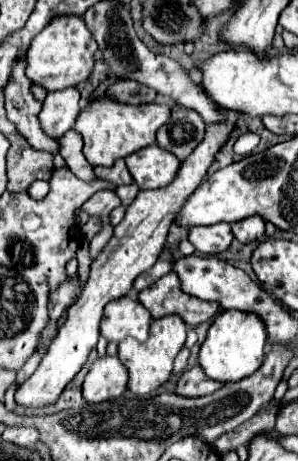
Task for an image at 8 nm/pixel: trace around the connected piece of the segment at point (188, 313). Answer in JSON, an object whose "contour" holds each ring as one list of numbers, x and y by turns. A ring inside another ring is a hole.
{"contour":[[168,273,154,285,142,289,138,293,138,301,150,311,152,319,176,313,190,327,198,327,200,323,214,317,218,311,218,303,202,301,198,297,190,297,184,291,180,291,178,277,174,273]]}

